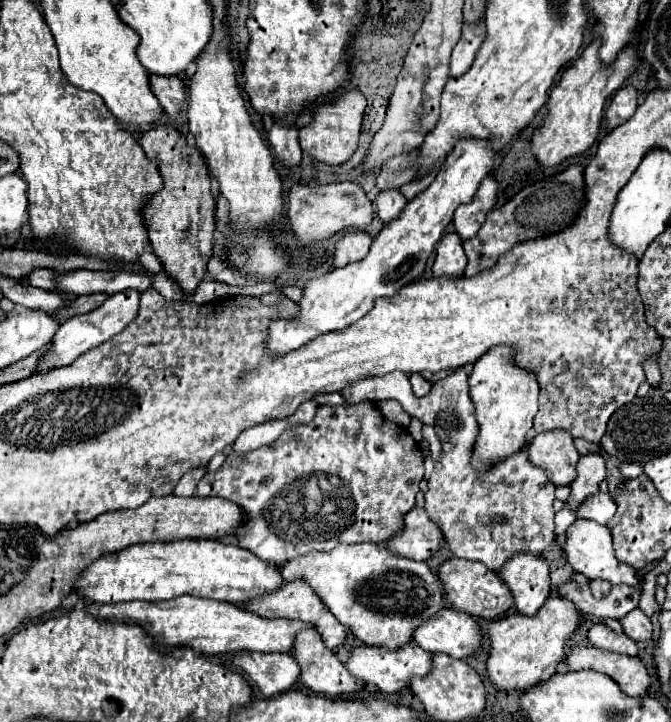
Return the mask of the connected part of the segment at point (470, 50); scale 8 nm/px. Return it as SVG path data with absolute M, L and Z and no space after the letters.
M480 19L480 23L476 23L476 25L464 25L462 37L452 51L452 63L450 63L452 77L460 77L470 69L482 41L484 41L484 35L486 35L484 19Z

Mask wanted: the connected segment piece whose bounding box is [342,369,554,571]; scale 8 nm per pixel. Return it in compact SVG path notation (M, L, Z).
M456 369L450 377L436 381L430 389L428 395L416 397L412 393L412 385L408 381L408 375L402 375L400 371L384 375L382 379L366 379L366 383L356 383L350 387L350 391L342 391L348 403L360 403L360 401L382 401L382 399L396 399L404 411L416 419L420 419L424 425L432 425L438 439L442 441L444 455L434 463L434 473L428 479L428 491L426 491L426 513L436 519L440 525L446 543L450 551L456 557L462 559L472 559L484 563L488 569L500 571L508 559L512 559L518 553L532 553L532 555L542 555L544 549L548 549L554 541L554 485L550 483L546 471L540 467L532 465L528 459L528 445L532 439L524 443L524 447L494 463L488 471L476 471L472 467L472 457L474 457L474 445L478 437L478 421L474 413L474 403L468 393L468 375L464 369Z

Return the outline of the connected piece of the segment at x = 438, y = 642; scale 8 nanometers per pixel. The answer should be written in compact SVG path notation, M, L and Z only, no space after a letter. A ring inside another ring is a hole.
M446 607L418 627L414 643L428 653L446 653L456 659L466 659L482 649L482 631L472 615Z

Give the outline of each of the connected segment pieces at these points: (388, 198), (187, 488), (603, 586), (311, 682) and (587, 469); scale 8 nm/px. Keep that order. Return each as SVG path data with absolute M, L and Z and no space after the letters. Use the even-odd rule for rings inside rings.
M384 189L378 193L376 197L376 209L378 209L378 217L388 223L392 219L396 219L400 215L400 211L404 209L404 205L408 203L408 199L400 193L400 189Z
M194 469L194 471L188 471L176 485L174 489L174 495L182 495L182 497L190 497L194 491L196 491L196 483L202 479L202 475L206 473L206 469Z
M594 579L594 581L590 581L590 589L592 589L592 595L594 595L596 599L602 599L602 597L606 597L606 595L610 593L612 583L608 583L608 581L600 581L600 579Z
M306 629L302 633L298 633L296 637L296 643L294 643L294 653L296 661L300 663L302 667L302 675L300 675L300 681L304 685L308 685L314 693L324 693L324 695L348 695L348 693L356 693L360 689L364 689L364 681L350 675L350 671L346 669L346 665L336 657L334 651L330 651L326 645L324 645L324 639L320 637L318 631L314 629Z
M584 455L578 461L578 477L574 479L574 483L570 485L572 493L566 501L566 505L576 513L578 507L592 497L594 493L598 493L600 483L606 477L606 463L602 455Z

